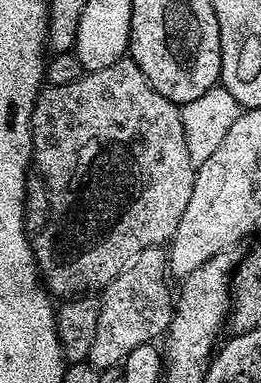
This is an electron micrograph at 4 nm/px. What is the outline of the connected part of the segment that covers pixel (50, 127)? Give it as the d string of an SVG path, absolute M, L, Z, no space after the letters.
M124 56L116 60L116 64L108 64L108 68L100 68L83 73L76 80L59 86L47 85L41 91L30 114L30 131L34 141L32 155L33 165L38 166L37 173L46 184L50 195L50 217L45 226L33 235L34 260L38 263L38 273L51 295L58 300L70 300L75 296L85 295L87 292L98 292L105 288L120 272L124 272L144 252L144 248L162 246L173 238L176 228L180 224L180 216L184 216L184 208L188 208L188 199L192 196L195 167L188 156L188 144L184 140L184 124L182 111L175 103L168 101L140 72L133 58Z

